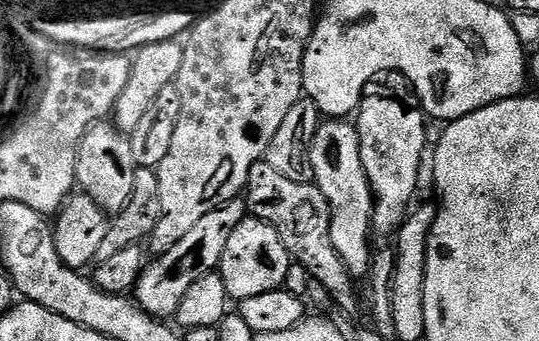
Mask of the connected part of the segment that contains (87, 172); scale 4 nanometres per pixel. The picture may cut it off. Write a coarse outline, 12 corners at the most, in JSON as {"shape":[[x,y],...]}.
{"shape":[[93,125],[80,143],[77,188],[107,215],[132,199],[129,136]]}

